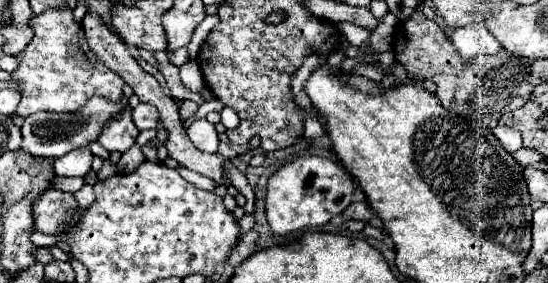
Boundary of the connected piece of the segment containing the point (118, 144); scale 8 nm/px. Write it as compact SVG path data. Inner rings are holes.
M128 107L128 109L124 111L122 119L112 121L112 123L106 127L106 131L102 131L102 135L100 135L100 145L102 145L106 151L110 151L110 153L112 153L112 151L126 153L126 151L134 145L138 133L140 133L140 131L138 131L136 125L132 123L132 109Z

